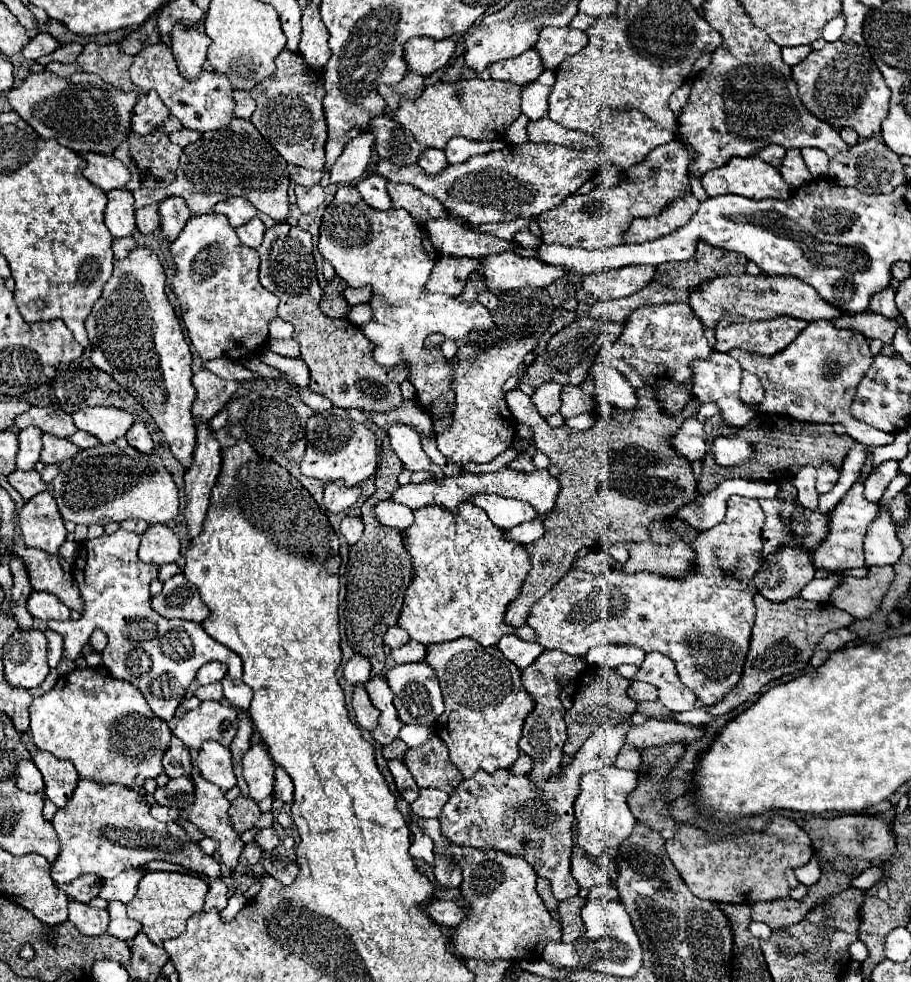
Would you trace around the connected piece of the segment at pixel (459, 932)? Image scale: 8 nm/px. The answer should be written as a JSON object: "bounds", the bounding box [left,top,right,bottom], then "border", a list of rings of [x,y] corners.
{"bounds":[409,809,561,961],"border":[[[409,809],[411,821],[435,843],[437,857],[449,857],[461,867],[463,883],[461,895],[469,905],[469,917],[461,921],[461,925],[451,927],[451,939],[455,945],[455,953],[461,957],[473,957],[481,961],[495,959],[541,959],[543,947],[549,941],[561,941],[561,925],[549,915],[541,897],[535,891],[533,867],[517,855],[501,853],[497,849],[473,849],[453,845],[441,833],[439,819],[421,819]]]}

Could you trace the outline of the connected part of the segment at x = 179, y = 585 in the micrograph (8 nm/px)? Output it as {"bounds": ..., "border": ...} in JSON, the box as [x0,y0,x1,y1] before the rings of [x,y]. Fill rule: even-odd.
{"bounds":[151,573,209,623],"border":[[[183,573],[173,575],[163,583],[163,591],[151,599],[153,611],[167,619],[189,619],[201,623],[209,615],[207,605],[201,601],[197,587],[185,579]]]}

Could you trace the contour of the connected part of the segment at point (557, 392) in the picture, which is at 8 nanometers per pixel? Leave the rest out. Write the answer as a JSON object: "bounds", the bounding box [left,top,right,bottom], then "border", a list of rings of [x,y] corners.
{"bounds":[531,383,561,417],"border":[[[545,383],[541,387],[535,389],[535,395],[531,397],[537,411],[543,415],[543,417],[551,417],[553,413],[559,411],[561,407],[561,385],[559,383]]]}

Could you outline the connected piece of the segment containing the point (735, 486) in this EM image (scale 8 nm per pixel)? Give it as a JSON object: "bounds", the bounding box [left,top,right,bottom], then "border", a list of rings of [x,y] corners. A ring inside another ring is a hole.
{"bounds":[675,479,779,531],"border":[[[727,479],[709,493],[697,493],[695,499],[689,501],[689,505],[681,507],[675,513],[675,519],[685,521],[695,531],[705,531],[723,521],[723,501],[727,501],[727,497],[745,495],[761,499],[761,497],[775,497],[777,491],[779,491],[777,485],[767,481]]]}

